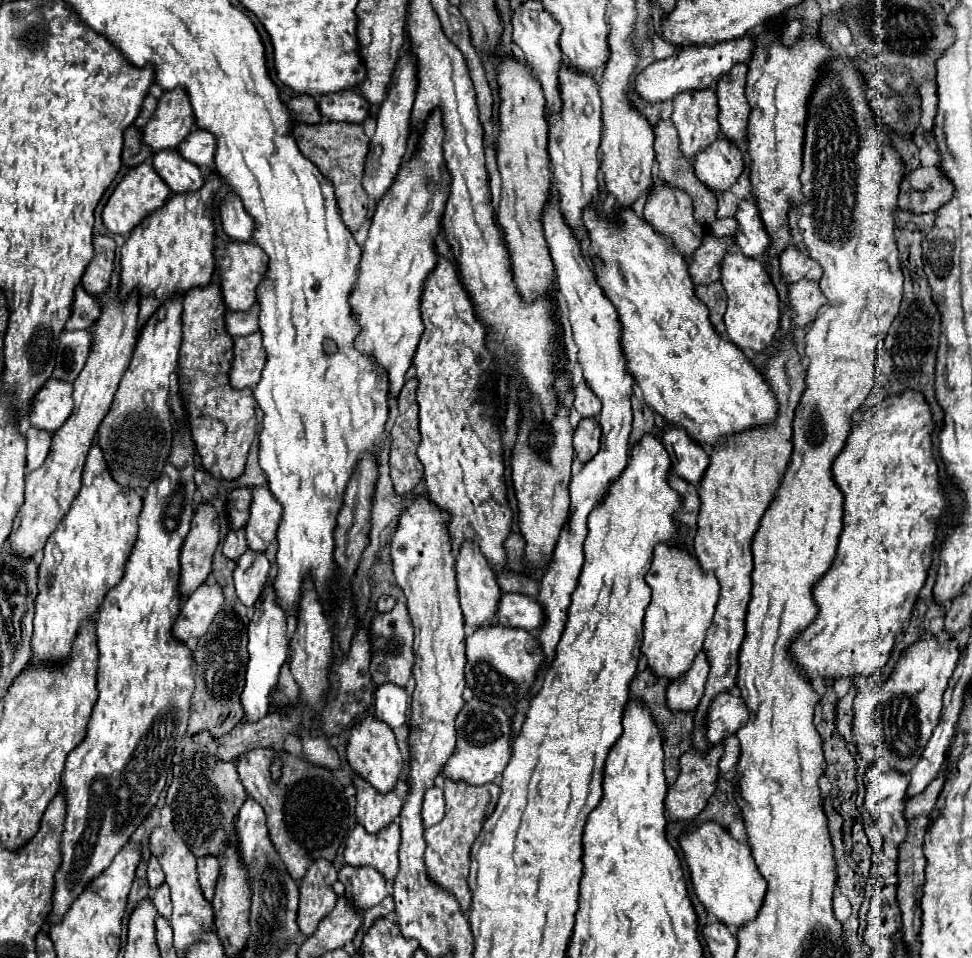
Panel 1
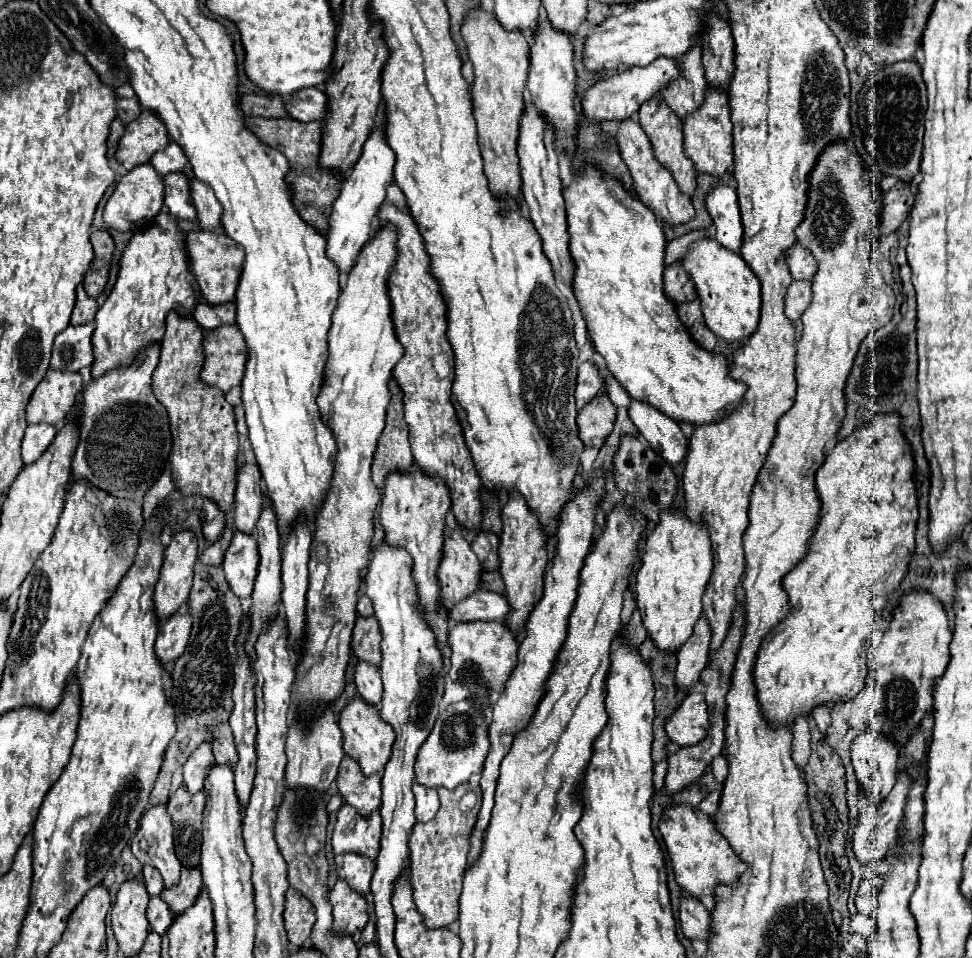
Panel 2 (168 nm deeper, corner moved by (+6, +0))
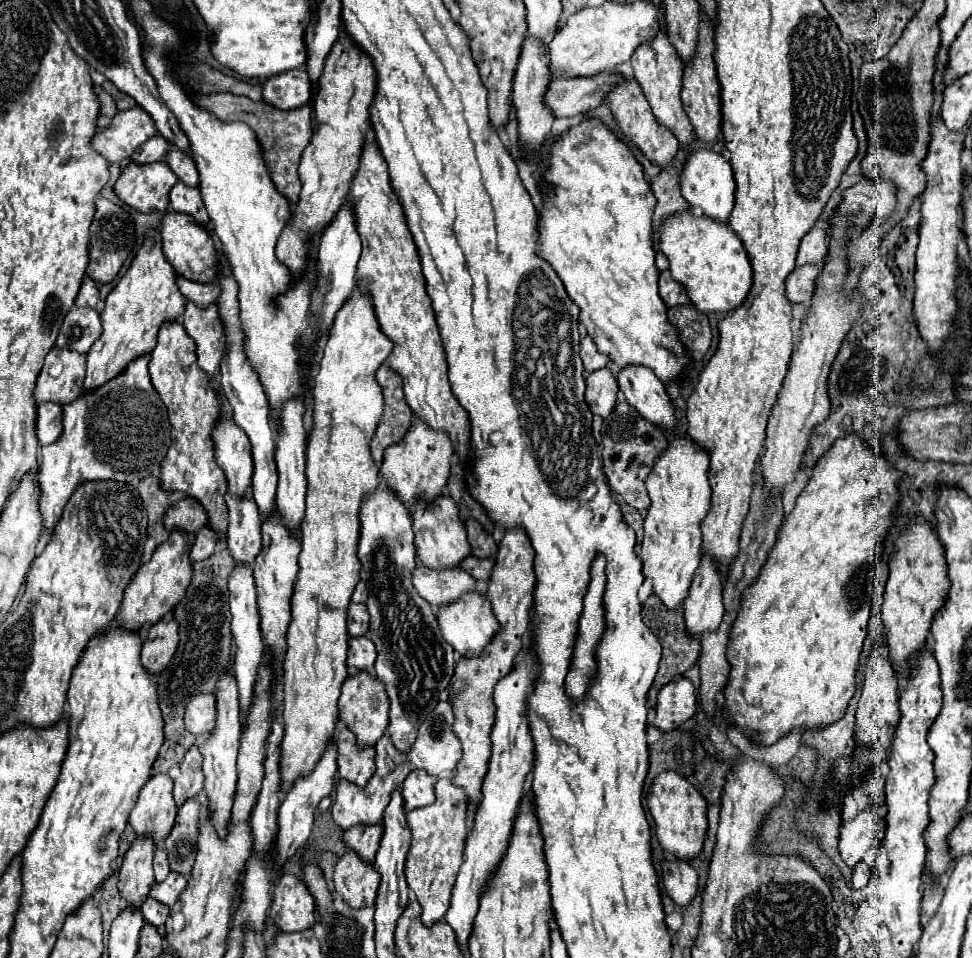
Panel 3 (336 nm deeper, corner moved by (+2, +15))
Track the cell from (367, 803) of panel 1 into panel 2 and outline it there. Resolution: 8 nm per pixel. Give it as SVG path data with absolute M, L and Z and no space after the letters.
M343 758L337 776L337 788L347 804L351 804L361 816L381 808L381 774L363 776L359 764L351 758Z

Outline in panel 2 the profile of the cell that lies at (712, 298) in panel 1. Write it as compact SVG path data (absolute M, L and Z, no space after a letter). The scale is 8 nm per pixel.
M693 300L693 302L685 302L677 306L677 314L681 316L683 324L689 328L691 336L707 350L713 350L717 344L717 336L707 328L703 312L701 312L701 300Z

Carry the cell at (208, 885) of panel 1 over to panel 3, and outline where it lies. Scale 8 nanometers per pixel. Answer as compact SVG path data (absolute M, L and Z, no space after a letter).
M169 873L169 875L165 877L165 881L155 883L155 885L151 887L149 897L153 897L153 899L157 899L159 903L165 903L165 905L171 907L171 905L177 901L177 897L183 893L185 883L187 883L185 877L181 877L181 875L177 875L177 873Z

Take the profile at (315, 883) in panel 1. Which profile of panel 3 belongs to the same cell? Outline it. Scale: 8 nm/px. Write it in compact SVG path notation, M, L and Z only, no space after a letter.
M291 873L275 883L269 917L281 931L303 931L315 923L315 901L307 885Z

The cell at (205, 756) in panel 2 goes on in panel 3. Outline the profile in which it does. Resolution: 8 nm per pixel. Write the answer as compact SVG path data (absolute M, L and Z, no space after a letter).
M189 749L181 761L181 775L175 779L175 787L173 787L175 805L181 807L187 799L195 797L201 787L203 787L201 757L197 749Z

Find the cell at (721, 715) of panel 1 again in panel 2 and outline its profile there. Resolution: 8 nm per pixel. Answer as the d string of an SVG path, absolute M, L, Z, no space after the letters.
M697 692L687 694L677 712L665 724L671 742L677 742L679 746L699 744L707 736L707 728L709 728L707 702L705 696Z

